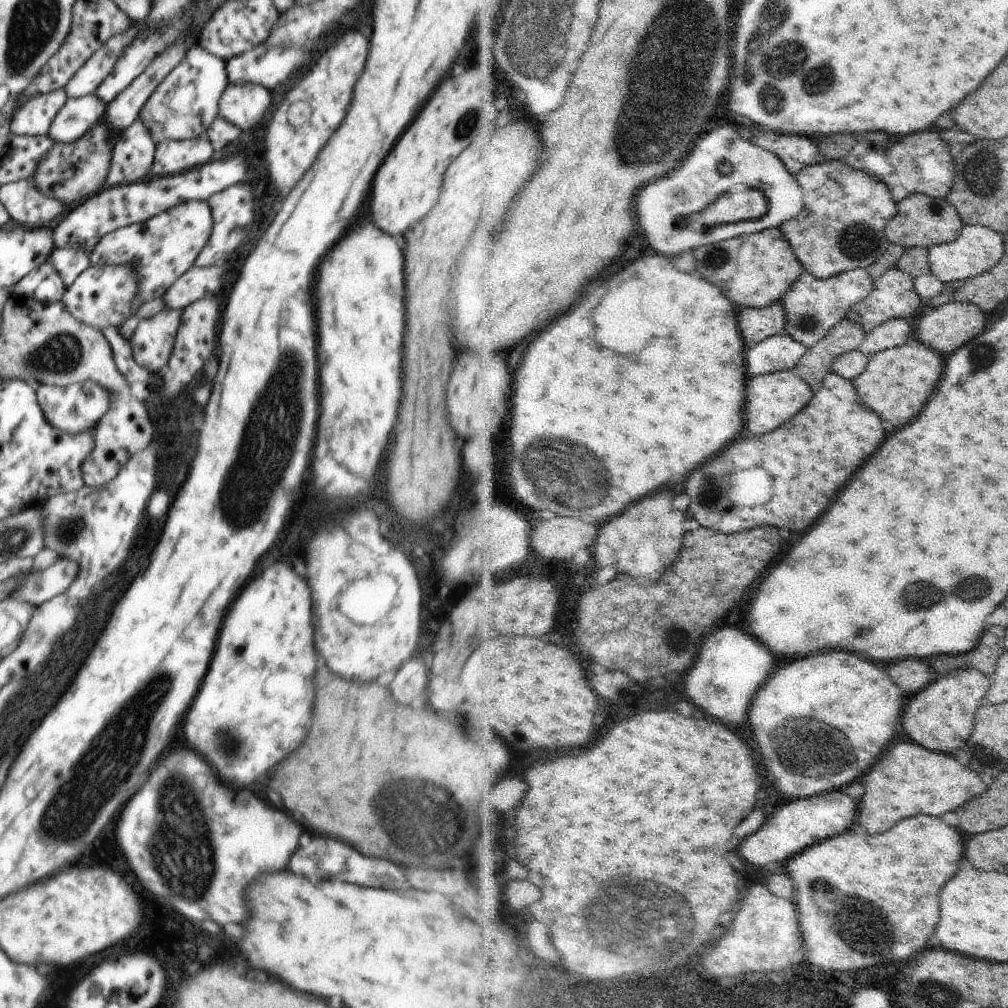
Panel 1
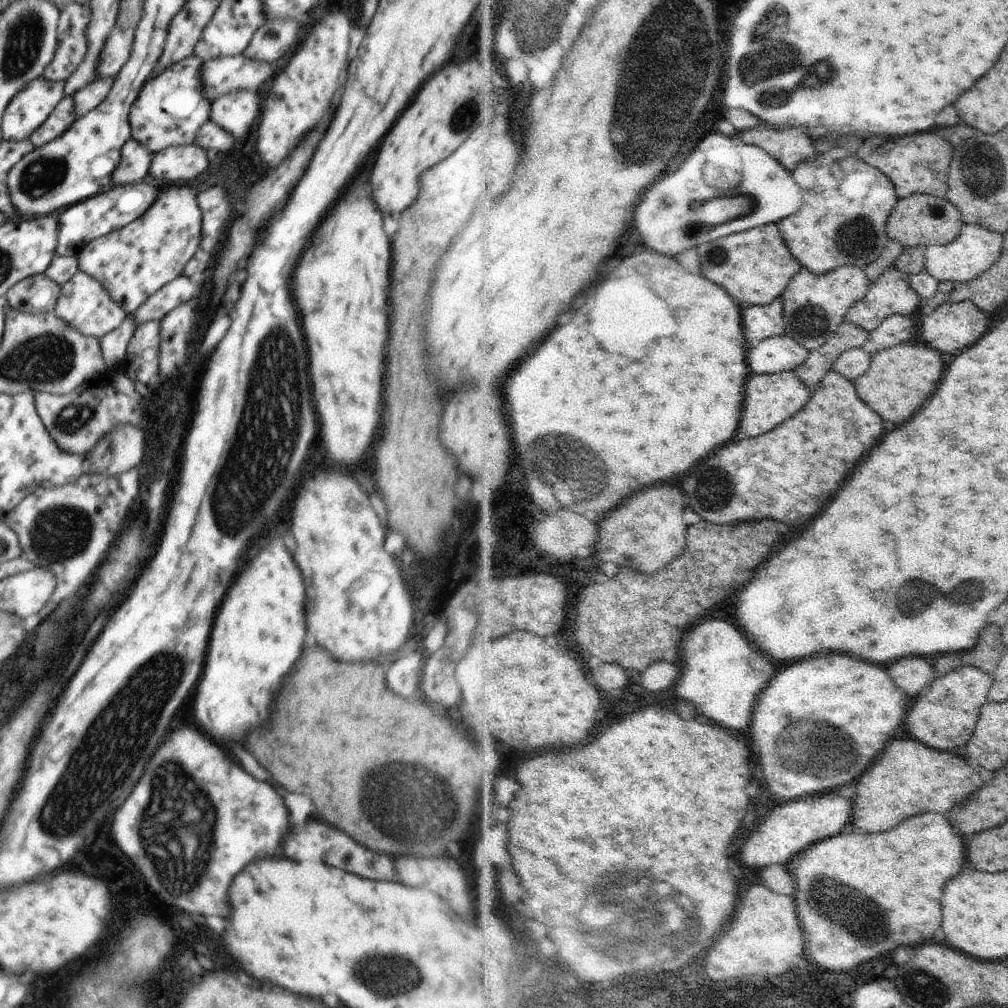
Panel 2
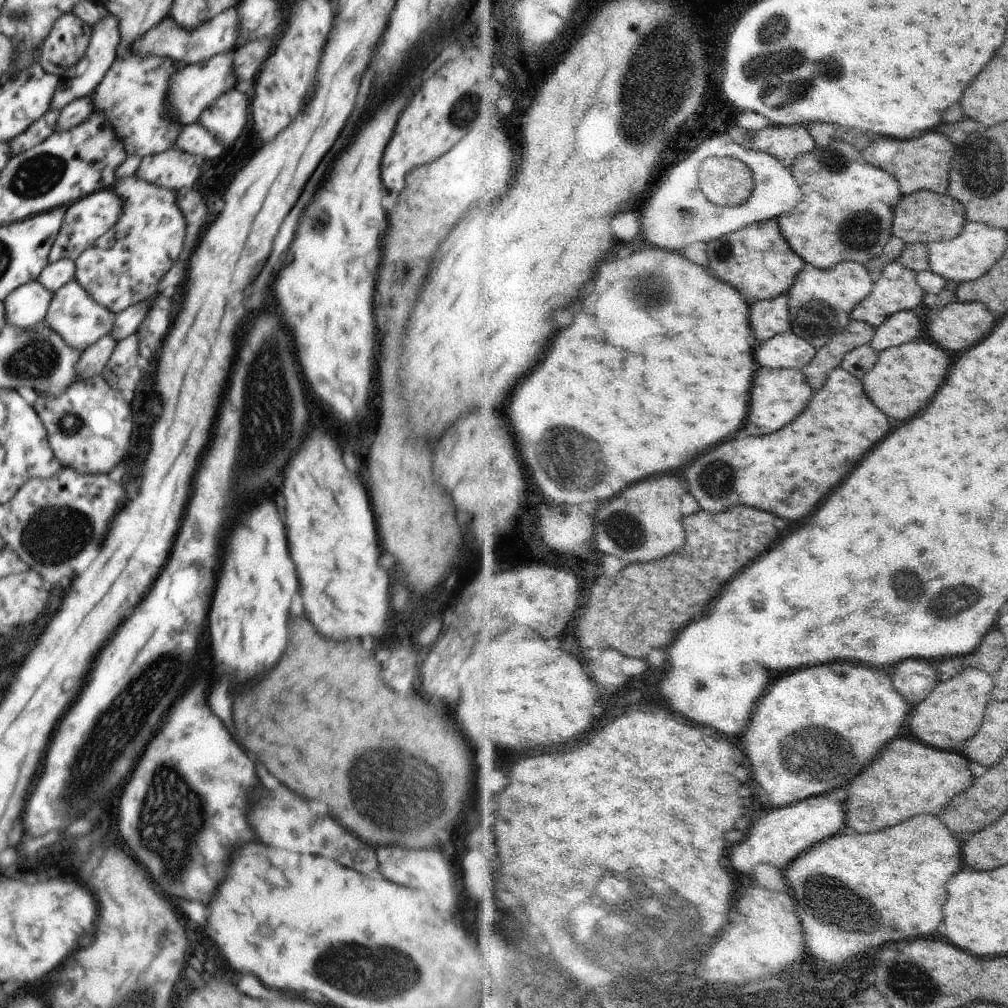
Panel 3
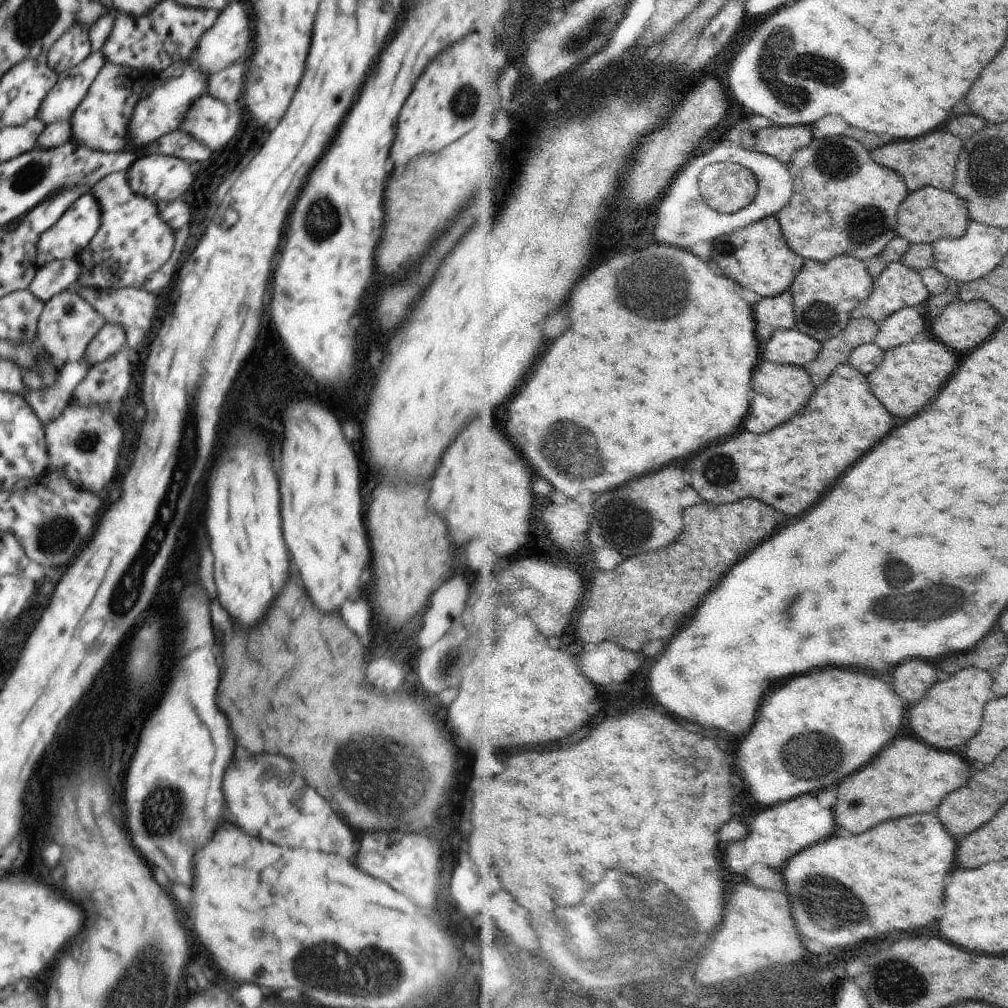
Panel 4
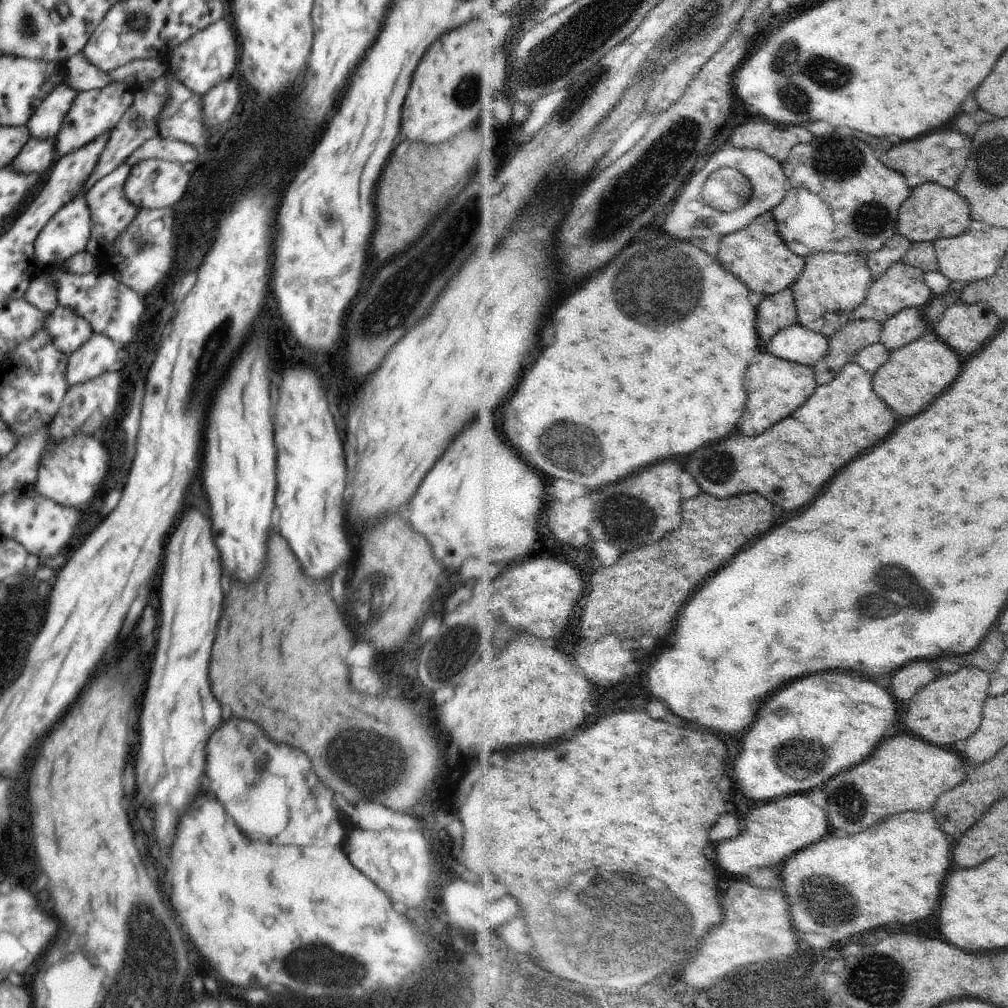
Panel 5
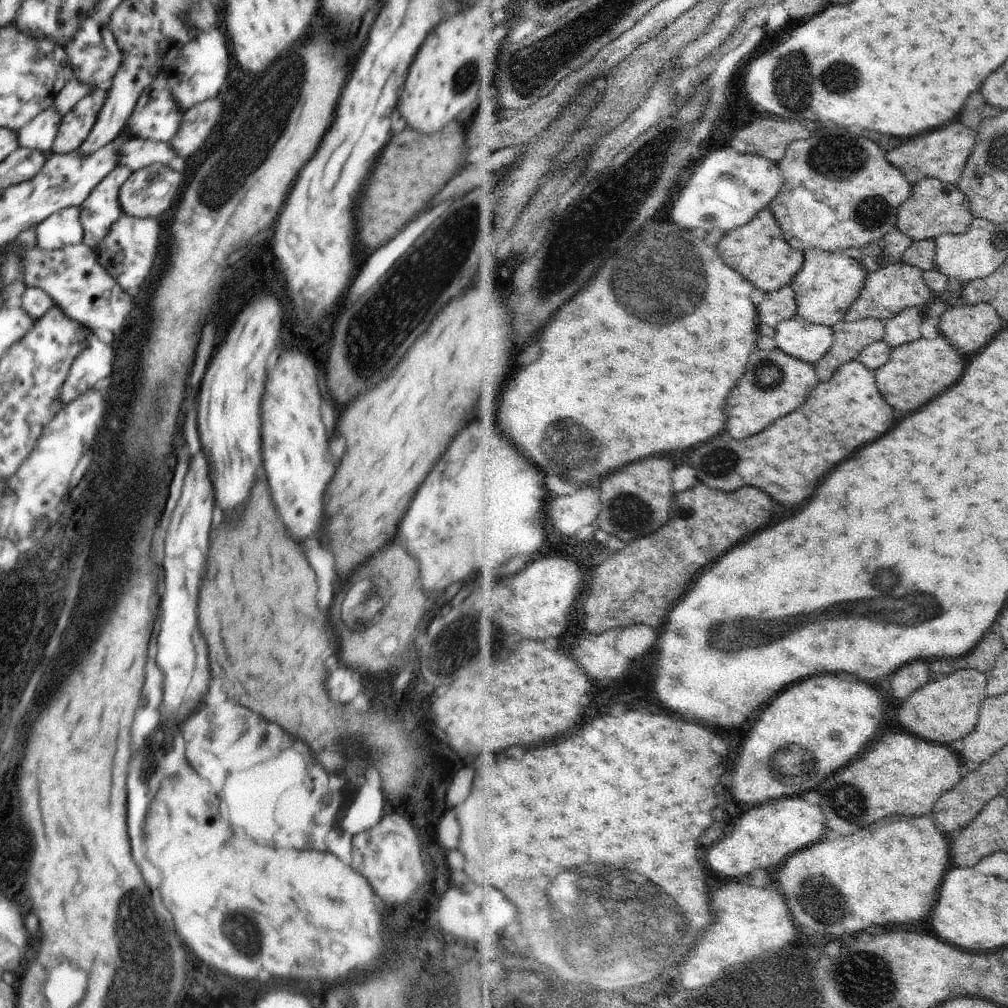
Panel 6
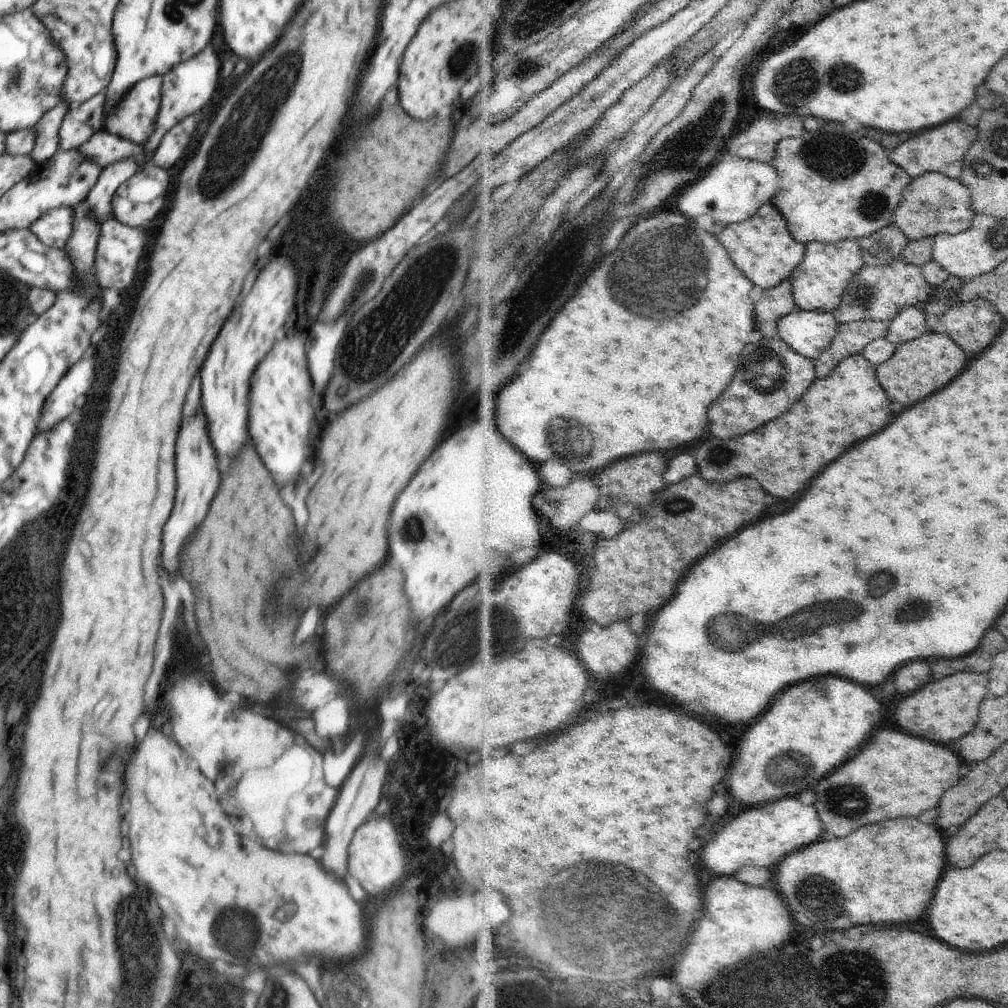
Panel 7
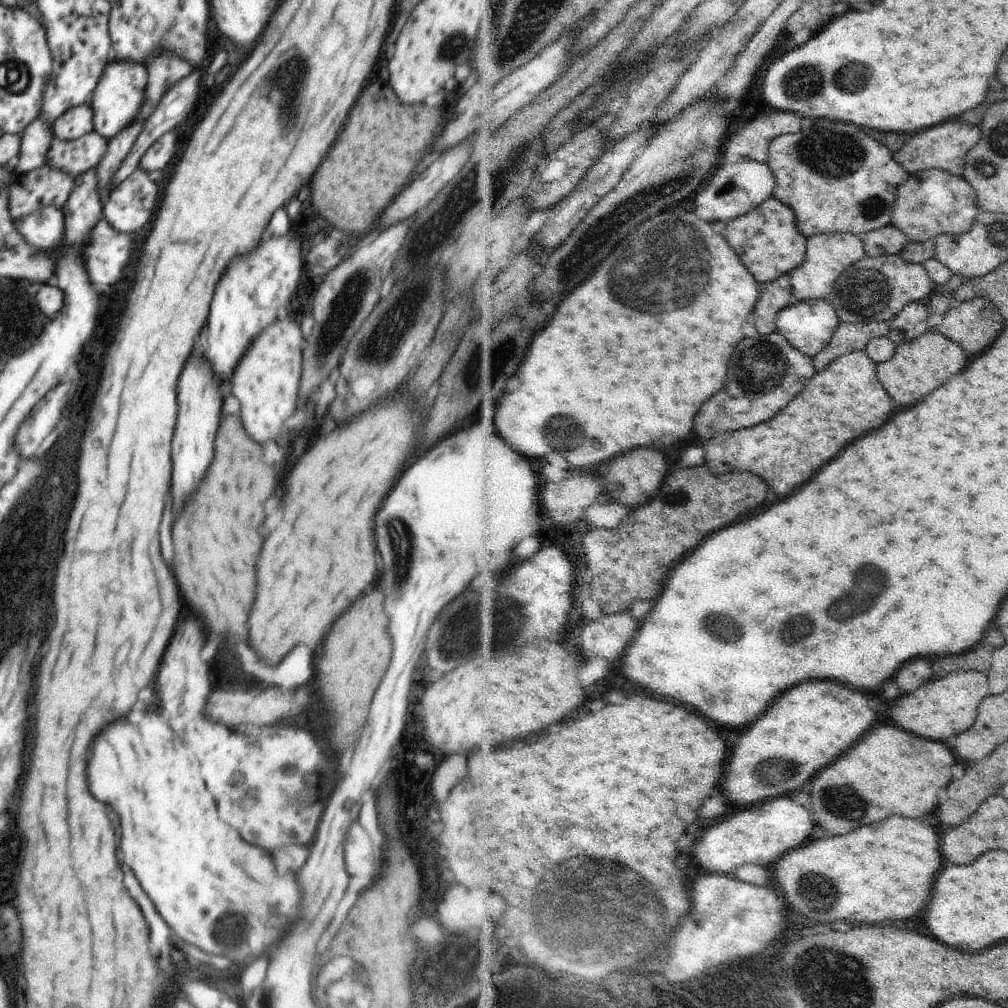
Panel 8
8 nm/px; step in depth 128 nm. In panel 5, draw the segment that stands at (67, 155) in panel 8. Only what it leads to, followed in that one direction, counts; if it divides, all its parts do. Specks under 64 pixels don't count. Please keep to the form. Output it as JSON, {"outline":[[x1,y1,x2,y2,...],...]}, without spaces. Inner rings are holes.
{"outline":[[156,136,156,138,150,138,148,142,144,142,142,146,138,146,138,148,128,156,124,163,129,167,133,167,143,160,162,158,162,160,186,164,186,162,192,162,198,158,196,148,197,147,194,145,174,140,174,138]]}

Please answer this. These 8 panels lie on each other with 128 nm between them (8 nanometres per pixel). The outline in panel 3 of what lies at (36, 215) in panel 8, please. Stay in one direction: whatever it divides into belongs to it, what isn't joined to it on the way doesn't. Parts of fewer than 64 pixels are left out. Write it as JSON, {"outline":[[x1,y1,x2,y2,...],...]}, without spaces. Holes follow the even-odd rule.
{"outline":[[110,189,94,192,94,194,88,194,88,196,82,196,76,202,72,202,70,208,65,212,64,224,62,224,59,233,56,234,54,244,50,248,48,262,56,262,62,259,75,261,106,230,110,230,118,222,118,218,122,216,122,212,124,212,122,198]]}

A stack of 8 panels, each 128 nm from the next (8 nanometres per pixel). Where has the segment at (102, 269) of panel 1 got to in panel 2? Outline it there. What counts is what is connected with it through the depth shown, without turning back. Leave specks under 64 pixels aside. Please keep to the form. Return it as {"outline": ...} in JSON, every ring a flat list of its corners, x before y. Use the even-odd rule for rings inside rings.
{"outline":[[80,270,66,284,61,285,60,296,58,296,54,314,58,318,62,318,70,328,78,330,80,334,97,339,120,326,127,315,124,308,110,298,106,288,100,286,98,280,94,280,92,276,88,276]]}

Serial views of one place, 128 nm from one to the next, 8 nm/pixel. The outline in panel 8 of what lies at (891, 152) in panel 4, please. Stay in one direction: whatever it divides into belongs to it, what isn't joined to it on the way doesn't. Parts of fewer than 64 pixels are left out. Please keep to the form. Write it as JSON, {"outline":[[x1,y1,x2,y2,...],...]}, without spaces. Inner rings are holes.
{"outline":[[958,120,946,121,935,127,919,131,900,152,895,153,895,157,912,175,928,169,944,169,958,176,963,176,966,155,980,142,980,137,981,130,978,126,970,123,962,124]]}

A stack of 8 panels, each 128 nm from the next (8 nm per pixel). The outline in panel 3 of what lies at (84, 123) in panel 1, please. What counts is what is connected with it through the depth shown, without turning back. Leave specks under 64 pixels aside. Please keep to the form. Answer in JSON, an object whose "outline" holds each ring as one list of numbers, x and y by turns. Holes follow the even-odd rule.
{"outline":[[49,110,39,118,26,130,22,132,20,136,16,136,14,140,6,142,10,146,10,156,16,156,17,154,22,154,26,150,34,148,37,144,44,142,47,137,54,134,56,131,56,122,59,122,60,111]]}

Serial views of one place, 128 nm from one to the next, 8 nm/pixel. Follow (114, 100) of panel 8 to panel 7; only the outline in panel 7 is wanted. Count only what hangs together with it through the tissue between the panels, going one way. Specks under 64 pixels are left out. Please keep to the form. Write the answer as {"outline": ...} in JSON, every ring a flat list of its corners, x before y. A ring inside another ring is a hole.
{"outline":[[152,76,136,84,136,88,126,94,126,100,105,119,103,128,128,142,144,144,154,132,160,110,160,86,162,76]]}

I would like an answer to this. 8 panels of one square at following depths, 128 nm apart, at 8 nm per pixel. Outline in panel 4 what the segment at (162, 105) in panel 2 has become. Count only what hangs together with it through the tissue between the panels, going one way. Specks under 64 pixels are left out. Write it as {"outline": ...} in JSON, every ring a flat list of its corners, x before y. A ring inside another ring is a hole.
{"outline":[[105,64,104,66,102,66,102,70,100,70,100,74,96,76,96,80,94,80,94,82,92,82,92,84,90,85,90,88,88,88,88,92,86,92,86,96,84,96,84,100,82,100,82,102,78,104,76,110,74,110,71,118,69,119,70,126,72,126,72,134,70,134,69,140,74,142,74,144,82,144,82,146,86,146,86,148,90,148,90,150,99,150,100,152,121,152,123,154,129,154,129,153,124,153,124,150,128,150,128,148,130,148,130,138,128,138,128,126,130,126,130,118,132,118,132,110,134,110,134,106,136,106,136,102,138,102,138,100,140,100,140,98,144,96,144,88,146,88,146,86,148,86,148,84,150,84,152,80,154,80,154,76,153,74,150,73,150,71,147,71,144,73,144,75,140,76,140,72,138,72,138,70,132,70,132,68,126,68,126,66,116,66,115,64]]}

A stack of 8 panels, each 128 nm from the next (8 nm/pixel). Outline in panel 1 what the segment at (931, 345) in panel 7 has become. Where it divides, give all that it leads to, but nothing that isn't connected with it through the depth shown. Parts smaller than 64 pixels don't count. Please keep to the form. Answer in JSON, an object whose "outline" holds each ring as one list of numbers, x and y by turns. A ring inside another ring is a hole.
{"outline":[[910,344,890,348,878,355,873,355,868,370,858,380,856,388,862,400,880,414,882,420,896,424,898,428,906,428,914,418,918,418,928,402,930,394,939,386,942,372,941,354,924,346,914,347]]}

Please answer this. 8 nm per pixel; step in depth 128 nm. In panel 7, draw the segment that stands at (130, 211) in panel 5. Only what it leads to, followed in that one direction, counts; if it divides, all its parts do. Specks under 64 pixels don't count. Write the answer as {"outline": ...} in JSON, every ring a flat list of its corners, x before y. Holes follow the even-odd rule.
{"outline":[[120,160,105,166,98,174,96,184,84,199,84,204,92,218,96,218,101,224,102,218,106,218,112,212,112,200,119,186,136,174,139,166,132,160]]}

